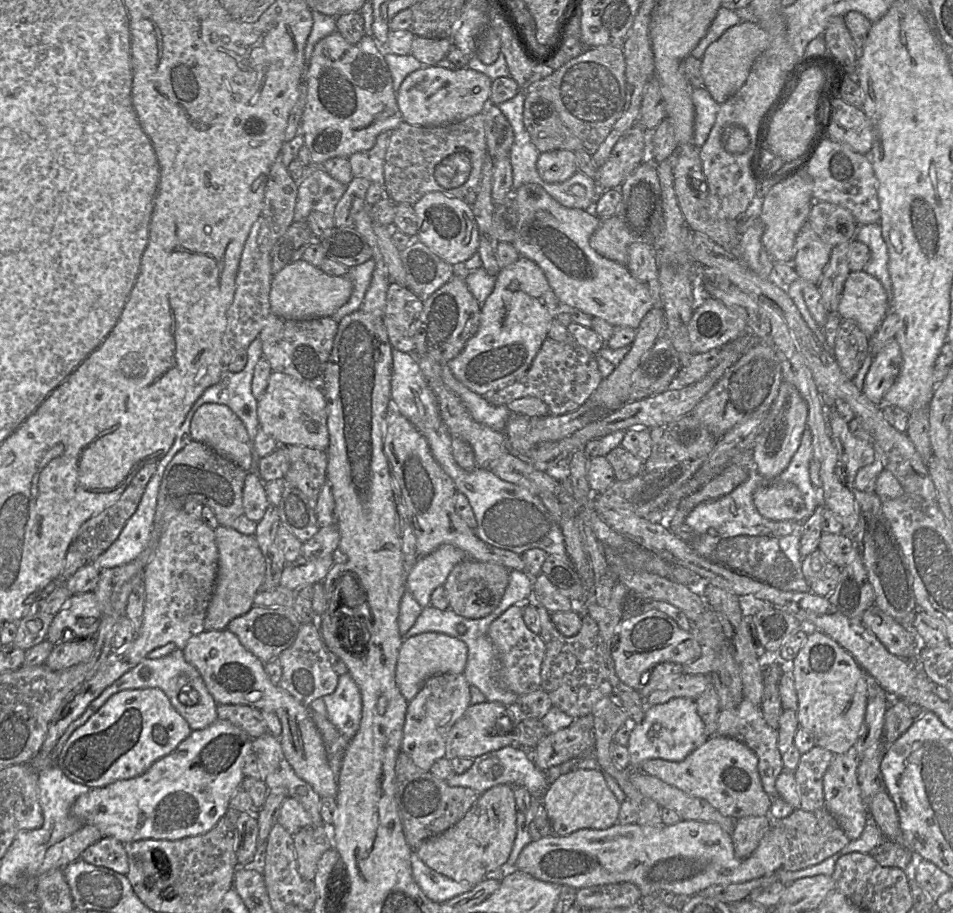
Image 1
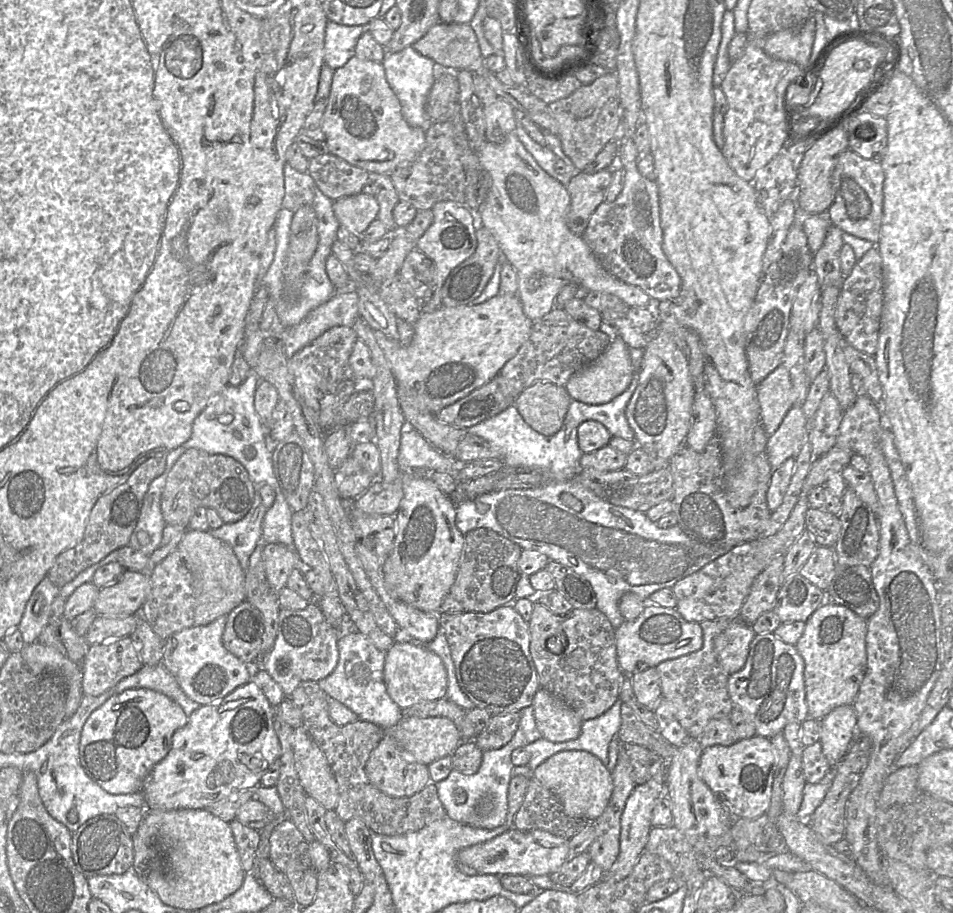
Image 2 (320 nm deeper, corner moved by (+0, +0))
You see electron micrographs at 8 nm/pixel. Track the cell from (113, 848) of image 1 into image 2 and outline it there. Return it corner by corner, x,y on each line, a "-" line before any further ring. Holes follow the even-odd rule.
102,814
72,834
71,852
77,870
87,879
124,874
133,867
132,833
114,814

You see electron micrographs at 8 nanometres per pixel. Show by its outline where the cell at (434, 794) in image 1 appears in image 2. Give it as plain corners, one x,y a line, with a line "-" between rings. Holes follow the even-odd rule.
301,682
288,698
300,710
302,726
323,752
334,774
338,784
338,801
334,810
342,821
358,819
374,833
398,836
416,832
447,816
438,798
435,783
429,782
410,797
390,797
369,782
365,765
384,736
383,728
363,720
345,725
335,724
329,716
327,694
317,682

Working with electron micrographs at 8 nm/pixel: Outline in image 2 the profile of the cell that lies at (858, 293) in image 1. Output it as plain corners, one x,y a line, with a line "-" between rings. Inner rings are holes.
874,245
856,262
851,273
844,279
838,298
835,320
845,341
857,350
874,357
878,345
882,309
882,260
879,250
876,245

